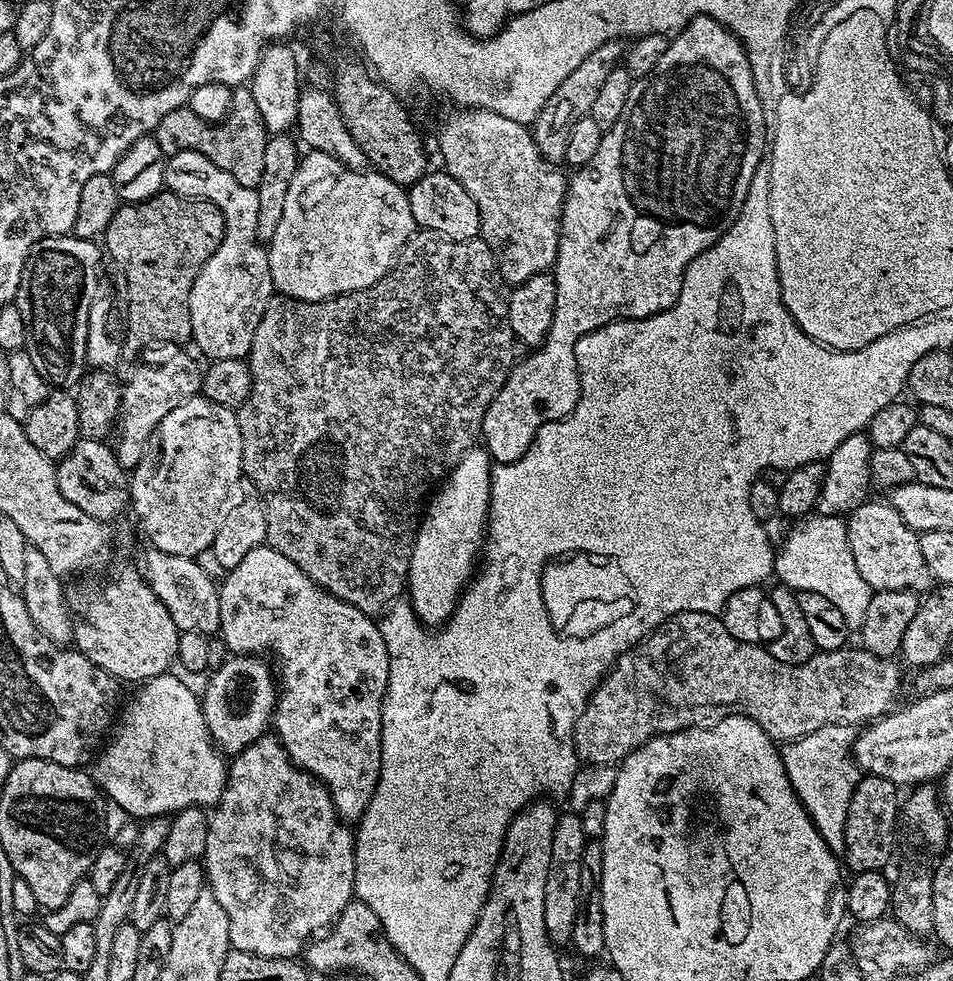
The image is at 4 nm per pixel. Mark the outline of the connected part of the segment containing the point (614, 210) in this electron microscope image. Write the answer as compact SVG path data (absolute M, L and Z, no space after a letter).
M695 16L681 32L675 33L669 39L666 46L666 54L658 61L658 66L648 76L641 76L635 81L630 90L630 98L626 98L626 110L622 110L622 118L614 122L614 126L605 131L602 138L602 146L598 146L598 154L590 158L582 167L575 169L566 184L564 194L564 209L560 219L560 241L558 242L558 254L554 265L554 275L558 286L558 298L554 306L554 322L546 334L546 338L541 342L539 348L531 349L527 353L528 357L524 361L513 363L512 371L509 372L502 390L490 402L486 410L486 418L482 418L480 434L483 447L496 464L509 464L522 454L534 442L534 434L546 426L546 422L561 420L570 415L580 397L580 377L576 375L576 355L574 346L578 338L598 330L602 326L612 323L613 320L641 320L647 316L658 314L662 310L672 308L682 290L682 278L686 266L694 262L738 218L742 210L742 202L746 202L746 190L750 190L750 182L754 178L755 172L762 165L766 156L766 133L762 102L758 98L758 90L754 86L754 74L748 61L748 56L744 52L744 46L740 39L732 32L728 31L724 25L719 24L714 18L709 16Z

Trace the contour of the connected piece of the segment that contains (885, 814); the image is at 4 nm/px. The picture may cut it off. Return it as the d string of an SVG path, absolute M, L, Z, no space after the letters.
M867 774L861 775L858 786L850 798L850 810L846 810L846 834L844 835L844 851L842 853L842 860L846 865L847 871L849 868L849 873L855 874L857 872L878 872L887 869L887 864L892 860L892 851L894 851L896 848L896 820L898 824L898 817L902 812L901 805L898 803L898 796L896 800L896 792L898 792L897 784L890 782L886 778L878 778L877 776L869 776Z

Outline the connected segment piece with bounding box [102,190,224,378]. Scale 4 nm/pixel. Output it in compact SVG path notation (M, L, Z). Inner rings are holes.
M162 190L156 196L137 204L121 203L117 207L114 218L110 218L110 226L102 237L103 247L117 260L119 271L124 273L128 283L128 329L126 342L122 350L122 358L117 362L115 371L121 377L132 375L137 363L136 355L151 344L176 344L182 346L192 339L190 326L190 290L194 286L194 278L202 270L202 266L218 250L218 242L222 242L224 219L222 210L208 200L197 200L190 196L180 196L176 192Z

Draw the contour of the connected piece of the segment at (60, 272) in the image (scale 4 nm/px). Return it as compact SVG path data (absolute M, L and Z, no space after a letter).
M71 234L42 238L30 250L22 270L22 282L14 303L18 310L22 310L27 336L26 351L34 361L38 374L42 374L49 385L60 390L79 385L86 372L86 334L90 306L96 300L98 285L102 280L100 252L102 256L101 245L96 240L83 240Z

